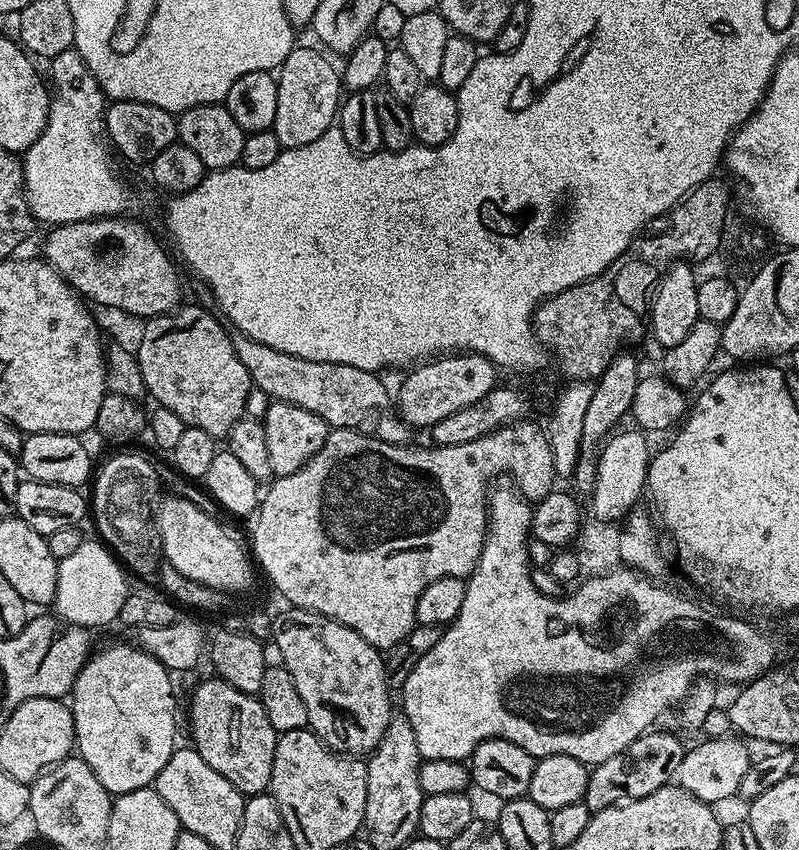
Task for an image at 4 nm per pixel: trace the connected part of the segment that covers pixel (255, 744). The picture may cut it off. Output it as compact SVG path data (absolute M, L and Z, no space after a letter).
M219 678L204 680L192 692L192 701L188 704L188 724L192 727L192 740L196 752L202 754L206 766L211 766L243 792L245 797L259 796L269 791L274 770L274 750L278 733L270 726L270 718L266 718L266 710L262 710L262 702L251 692L243 692L230 682Z

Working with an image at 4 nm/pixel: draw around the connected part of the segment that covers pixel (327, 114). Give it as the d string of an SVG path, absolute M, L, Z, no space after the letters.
M297 46L279 66L276 76L278 111L270 130L278 138L281 149L306 146L314 142L314 138L322 138L322 134L337 123L342 103L342 76L337 65L335 68L327 60L329 57L320 52Z

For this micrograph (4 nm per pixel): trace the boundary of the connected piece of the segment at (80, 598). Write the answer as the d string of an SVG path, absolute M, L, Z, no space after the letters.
M85 539L78 550L70 554L70 558L62 558L58 562L58 586L54 601L54 612L59 619L89 630L97 630L111 620L119 621L122 602L126 602L130 587L120 560L103 543L93 540Z

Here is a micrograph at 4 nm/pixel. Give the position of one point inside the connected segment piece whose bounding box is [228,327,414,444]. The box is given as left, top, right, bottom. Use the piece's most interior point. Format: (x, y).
(343, 396)

